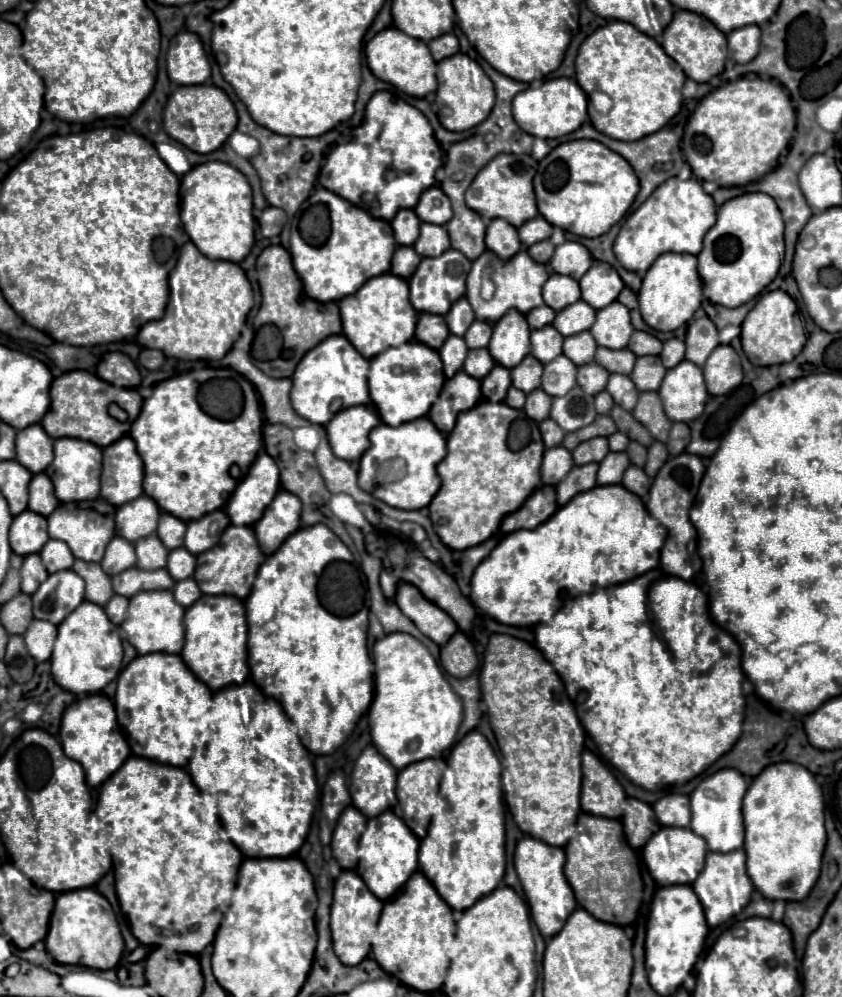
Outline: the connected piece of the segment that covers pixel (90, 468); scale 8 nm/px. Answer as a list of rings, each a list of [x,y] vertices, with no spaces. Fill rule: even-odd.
[[[62,437],[54,441],[54,461],[46,469],[48,477],[56,485],[56,497],[60,501],[90,501],[100,495],[100,469],[102,469],[102,449],[72,437]]]

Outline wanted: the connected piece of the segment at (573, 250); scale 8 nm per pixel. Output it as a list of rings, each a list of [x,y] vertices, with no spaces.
[[[566,241],[558,245],[550,261],[550,267],[556,273],[568,275],[572,279],[580,279],[590,269],[590,265],[592,265],[590,251],[576,241]]]

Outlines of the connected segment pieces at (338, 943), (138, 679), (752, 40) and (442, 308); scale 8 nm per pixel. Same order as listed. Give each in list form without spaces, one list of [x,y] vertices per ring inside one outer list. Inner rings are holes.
[[[342,871],[342,875],[336,879],[330,929],[332,929],[334,951],[344,965],[358,965],[360,961],[364,961],[364,957],[372,957],[372,939],[378,935],[378,923],[380,923],[380,917],[384,911],[384,903],[386,901],[380,901],[378,897],[374,897],[370,893],[370,889],[364,885],[364,881],[358,873]]]
[[[150,653],[136,657],[118,677],[114,707],[124,737],[136,757],[186,767],[194,753],[194,745],[218,739],[216,733],[208,729],[210,689],[194,677],[180,655]]]
[[[746,25],[728,33],[728,57],[736,63],[748,63],[756,57],[760,49],[761,28],[758,25]]]
[[[456,249],[444,251],[440,257],[426,257],[416,269],[416,275],[408,279],[410,301],[418,313],[436,313],[446,315],[452,303],[456,303],[466,293],[466,275],[470,271],[470,261]]]

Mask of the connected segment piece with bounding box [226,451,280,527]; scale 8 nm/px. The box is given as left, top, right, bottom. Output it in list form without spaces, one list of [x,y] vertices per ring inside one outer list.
[[[260,453],[248,471],[248,477],[236,487],[230,503],[226,505],[226,513],[232,525],[248,525],[252,527],[264,513],[264,509],[272,503],[274,495],[280,489],[280,475],[276,463],[268,453]]]

